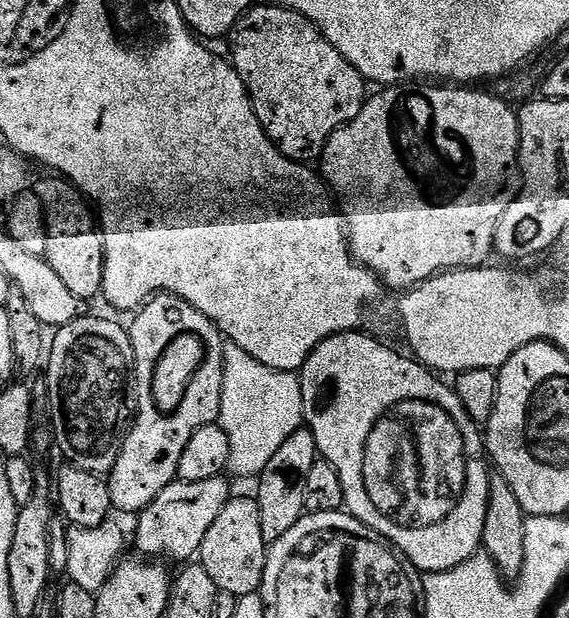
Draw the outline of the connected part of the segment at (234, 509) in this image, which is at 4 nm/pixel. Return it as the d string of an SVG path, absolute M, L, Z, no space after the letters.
M233 497L218 512L218 520L210 524L210 532L206 532L206 540L202 540L198 555L199 565L210 572L210 580L214 580L217 591L221 594L233 594L241 598L247 594L255 594L264 579L264 569L268 559L269 543L262 536L262 516L255 497Z

